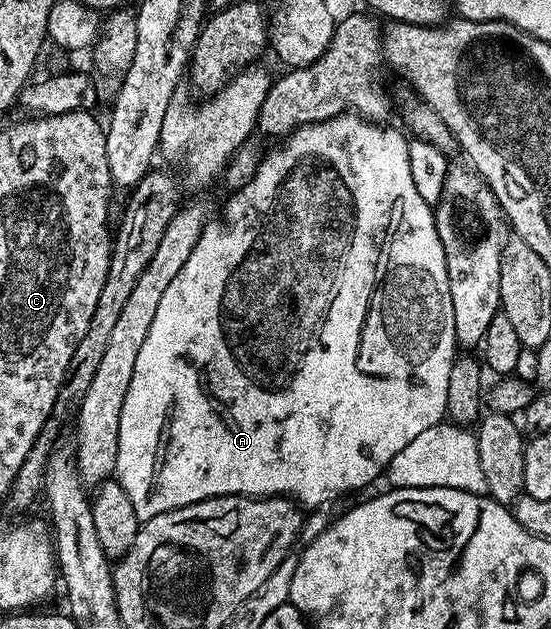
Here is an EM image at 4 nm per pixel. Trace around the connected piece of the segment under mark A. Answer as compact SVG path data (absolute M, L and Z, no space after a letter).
M346 112L335 116L326 122L316 122L310 126L300 126L288 138L280 143L278 150L264 155L257 171L253 173L247 185L240 190L232 191L225 202L225 211L221 218L214 217L206 221L203 232L199 236L199 244L195 244L195 252L187 256L187 264L179 268L179 276L171 280L167 292L159 300L159 309L155 311L155 320L151 323L151 332L147 332L147 340L143 340L143 348L139 348L139 357L135 359L135 370L131 376L131 384L127 388L127 396L123 400L123 412L119 416L119 442L117 444L116 481L131 496L131 504L135 508L135 516L141 521L151 520L151 516L159 516L163 512L171 512L175 508L183 508L187 504L202 502L208 498L218 498L228 494L244 494L255 498L266 496L288 496L294 502L305 508L325 508L328 502L349 494L352 490L361 490L369 486L377 477L379 479L386 473L391 460L419 432L440 423L446 417L447 408L447 380L451 377L451 364L458 357L459 347L455 336L455 308L451 308L451 288L447 280L447 260L443 256L443 244L439 240L439 232L435 228L433 219L434 207L423 197L419 196L414 181L411 180L411 167L408 159L408 146L405 137L397 130L392 130L389 124L378 124L368 121L360 114Z

